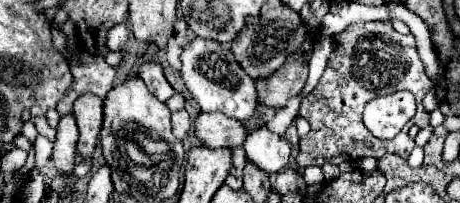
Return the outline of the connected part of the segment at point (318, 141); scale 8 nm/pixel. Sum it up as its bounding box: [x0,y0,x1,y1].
[296,22,432,166]

